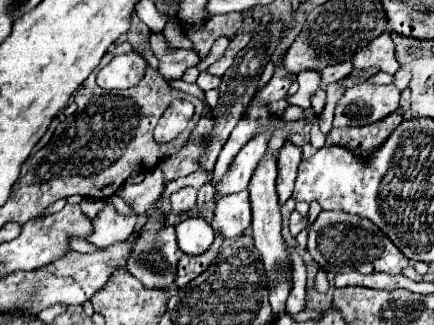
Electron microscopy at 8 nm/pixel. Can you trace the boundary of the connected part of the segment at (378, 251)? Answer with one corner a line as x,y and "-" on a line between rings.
321,210
317,220
309,226
309,242
307,250
313,260
325,270
339,274
343,270
355,270
363,274
387,272
401,274
409,260
393,246
393,242
367,218
359,218
357,214
347,214
341,210

